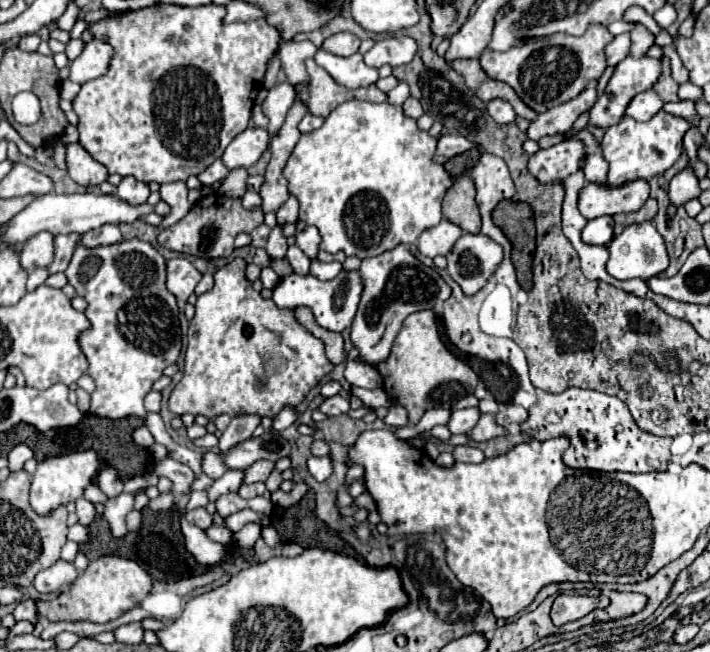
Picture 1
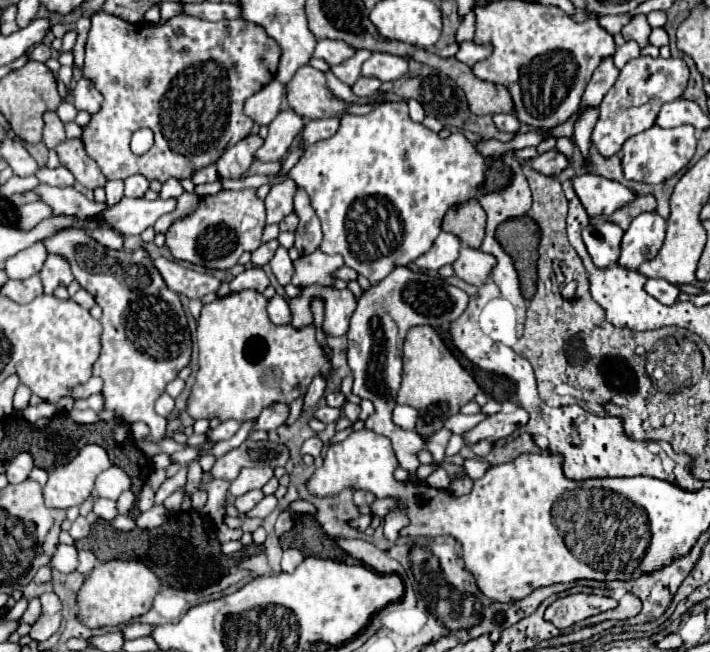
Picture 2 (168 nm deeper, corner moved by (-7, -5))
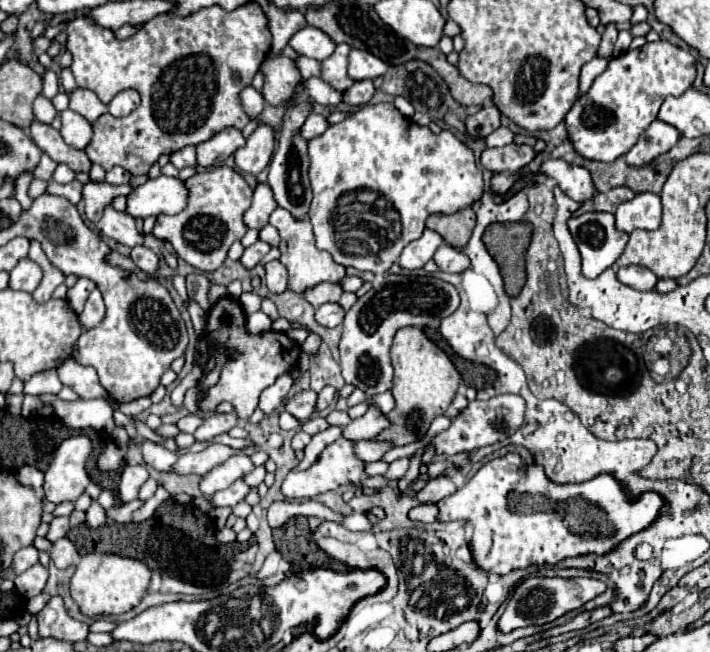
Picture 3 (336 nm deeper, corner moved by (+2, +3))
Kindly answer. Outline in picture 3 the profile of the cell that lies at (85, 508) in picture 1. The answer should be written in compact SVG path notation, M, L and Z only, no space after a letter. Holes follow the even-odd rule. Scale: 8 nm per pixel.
M55 517L51 523L49 523L49 533L45 535L51 543L65 537L69 531L69 519L67 517Z

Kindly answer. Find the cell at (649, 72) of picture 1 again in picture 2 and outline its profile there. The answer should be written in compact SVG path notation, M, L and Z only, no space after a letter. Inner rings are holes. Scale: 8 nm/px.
M638 57L628 61L612 89L600 103L600 117L592 131L592 143L598 147L598 151L604 157L610 157L620 151L622 143L628 137L642 133L644 129L650 129L654 125L660 105L666 101L674 101L682 95L688 83L688 75L688 65L682 59Z

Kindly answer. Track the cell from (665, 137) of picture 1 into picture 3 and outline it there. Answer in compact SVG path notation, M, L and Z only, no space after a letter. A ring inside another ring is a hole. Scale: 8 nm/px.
M653 121L649 129L645 129L639 141L627 151L625 161L629 165L647 165L647 161L655 159L659 153L669 151L679 141L679 131L671 129L671 125L663 121Z

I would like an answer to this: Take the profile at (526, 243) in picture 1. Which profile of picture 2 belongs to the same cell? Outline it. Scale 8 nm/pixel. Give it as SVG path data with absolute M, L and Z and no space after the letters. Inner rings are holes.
M528 215L506 219L496 229L496 239L502 249L512 257L516 271L520 273L520 287L526 299L536 293L536 261L538 261L538 241L540 227Z

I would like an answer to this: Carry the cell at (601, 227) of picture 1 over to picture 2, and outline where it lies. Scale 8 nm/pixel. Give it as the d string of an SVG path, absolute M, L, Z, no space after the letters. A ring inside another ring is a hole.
M604 221L600 225L588 225L582 231L582 239L596 267L608 267L618 261L622 235L624 231L610 221Z

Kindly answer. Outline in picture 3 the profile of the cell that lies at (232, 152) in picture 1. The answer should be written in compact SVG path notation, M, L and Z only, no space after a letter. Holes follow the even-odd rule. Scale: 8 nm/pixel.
M227 127L219 131L215 137L211 137L209 141L197 145L197 163L201 167L213 167L215 163L223 163L243 145L245 145L245 137L241 135L241 131L235 127Z

